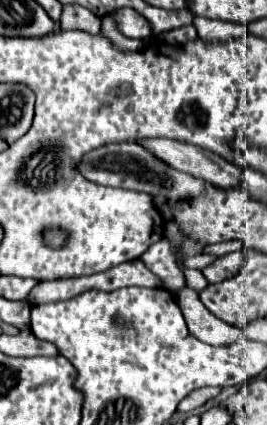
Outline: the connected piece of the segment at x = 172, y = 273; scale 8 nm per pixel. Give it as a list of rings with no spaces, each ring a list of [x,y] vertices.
[[[161,238],[159,242],[151,244],[139,258],[153,274],[157,274],[165,282],[167,290],[171,290],[173,294],[185,286],[185,276],[183,270],[177,266],[175,254],[177,248],[171,244],[171,240]]]

